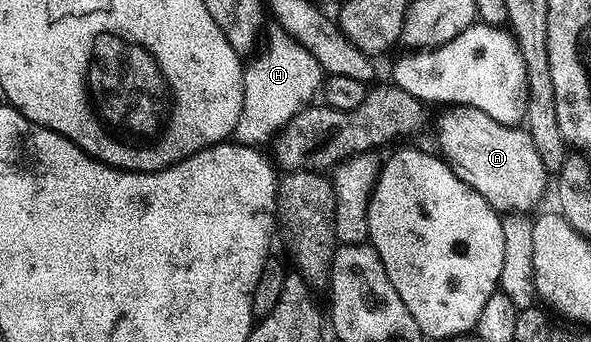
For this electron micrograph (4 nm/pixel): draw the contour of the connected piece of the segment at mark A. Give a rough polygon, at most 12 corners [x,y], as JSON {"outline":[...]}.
{"outline":[[444,110],[451,171],[494,210],[531,212],[549,171],[526,129]]}

